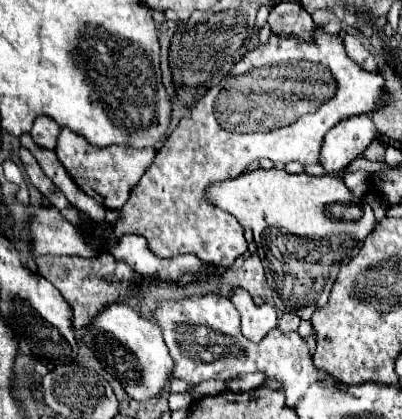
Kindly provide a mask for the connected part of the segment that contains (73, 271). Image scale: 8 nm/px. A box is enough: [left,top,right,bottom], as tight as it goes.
[37,252,159,330]

